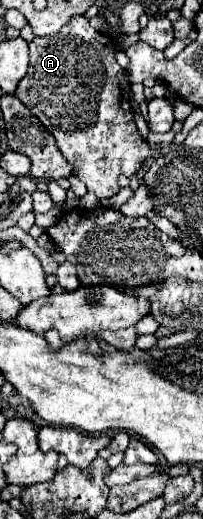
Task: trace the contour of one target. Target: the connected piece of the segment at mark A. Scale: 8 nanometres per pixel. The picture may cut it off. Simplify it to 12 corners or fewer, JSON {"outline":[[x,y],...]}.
{"outline":[[74,16],[18,100],[100,200],[150,156],[118,46]]}

